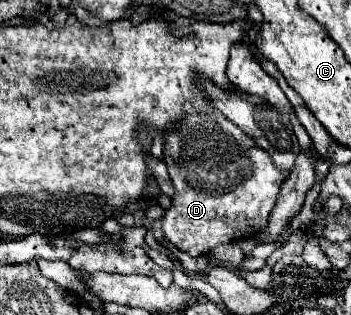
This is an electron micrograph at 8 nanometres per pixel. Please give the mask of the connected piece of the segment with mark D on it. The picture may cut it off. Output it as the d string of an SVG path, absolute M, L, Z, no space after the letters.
M185 103L185 119L165 137L163 161L175 185L175 197L171 201L173 205L163 217L163 231L165 237L181 251L189 253L191 257L199 257L209 253L219 243L233 243L267 227L269 213L279 195L279 185L283 183L283 175L273 165L271 157L221 111L213 109L211 113L201 115L189 103Z

